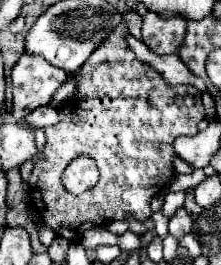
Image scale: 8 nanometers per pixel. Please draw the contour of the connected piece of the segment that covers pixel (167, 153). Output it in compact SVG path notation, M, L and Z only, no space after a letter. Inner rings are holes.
M124 25L112 31L88 57L88 63L74 73L74 103L62 103L60 121L44 129L44 157L34 163L28 181L32 207L42 215L44 225L70 243L78 243L82 229L90 225L128 217L146 221L152 215L152 197L160 195L174 175L174 139L178 135L196 135L198 123L204 119L200 91L192 85L168 85L158 71L134 57L124 35ZM80 155L96 161L100 181L94 189L76 197L64 191L60 175Z

